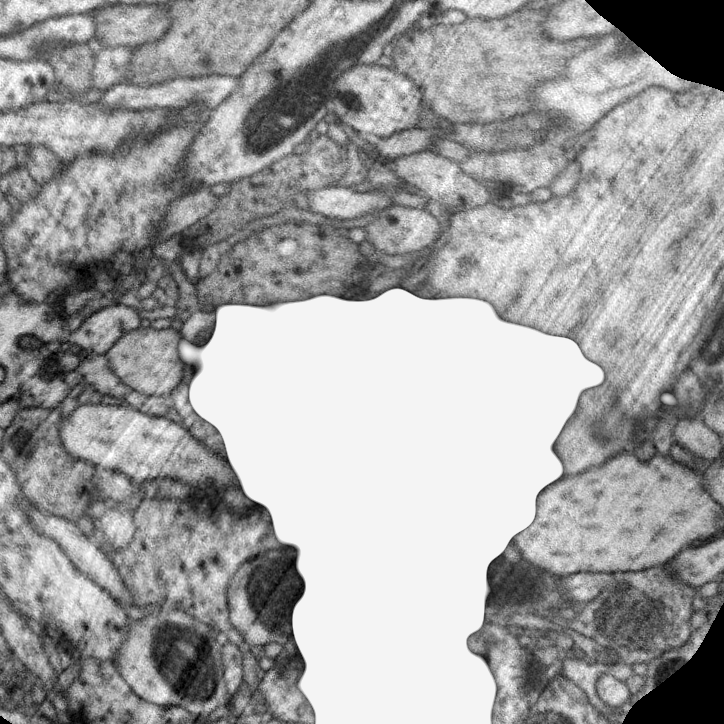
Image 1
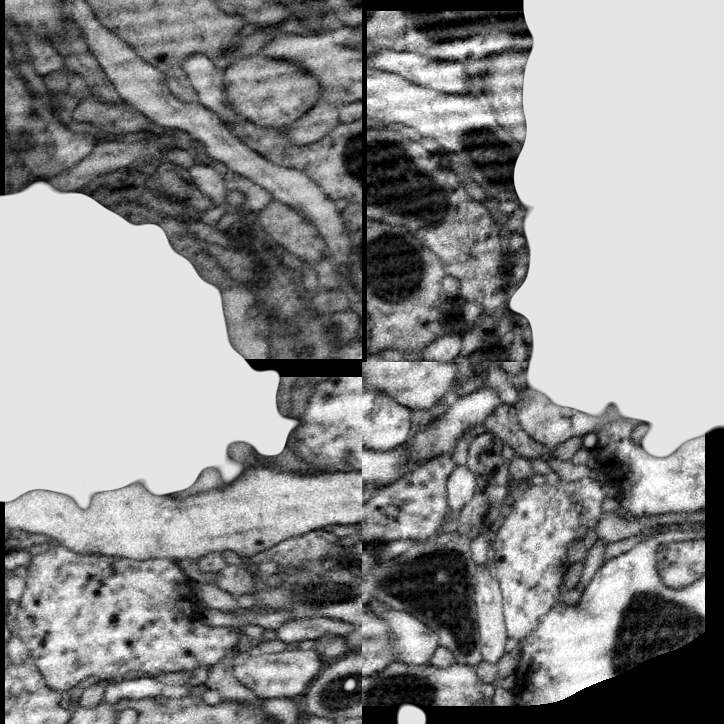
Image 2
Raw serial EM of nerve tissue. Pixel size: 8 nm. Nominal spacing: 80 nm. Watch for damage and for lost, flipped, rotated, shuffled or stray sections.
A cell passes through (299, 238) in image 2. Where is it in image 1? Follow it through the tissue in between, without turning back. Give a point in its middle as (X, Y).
(402, 230)

